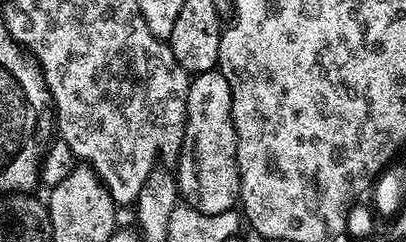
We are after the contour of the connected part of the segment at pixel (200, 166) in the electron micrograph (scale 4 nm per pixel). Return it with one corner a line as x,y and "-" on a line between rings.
218,70
197,72
191,77
184,122
184,139
178,153
180,165
174,168
183,203
202,214
233,211
240,199
240,167
236,161
232,91
230,82

